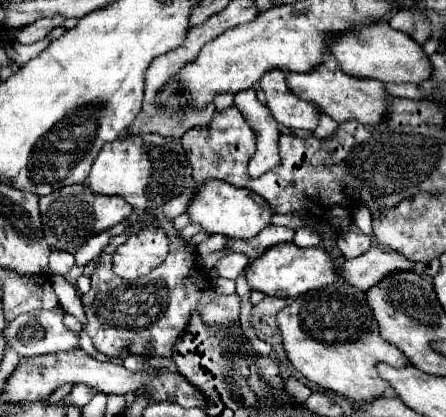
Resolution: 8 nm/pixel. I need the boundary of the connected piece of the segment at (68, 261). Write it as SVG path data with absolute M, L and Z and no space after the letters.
M51 251L49 257L49 273L51 275L65 275L75 265L75 259L67 251Z

